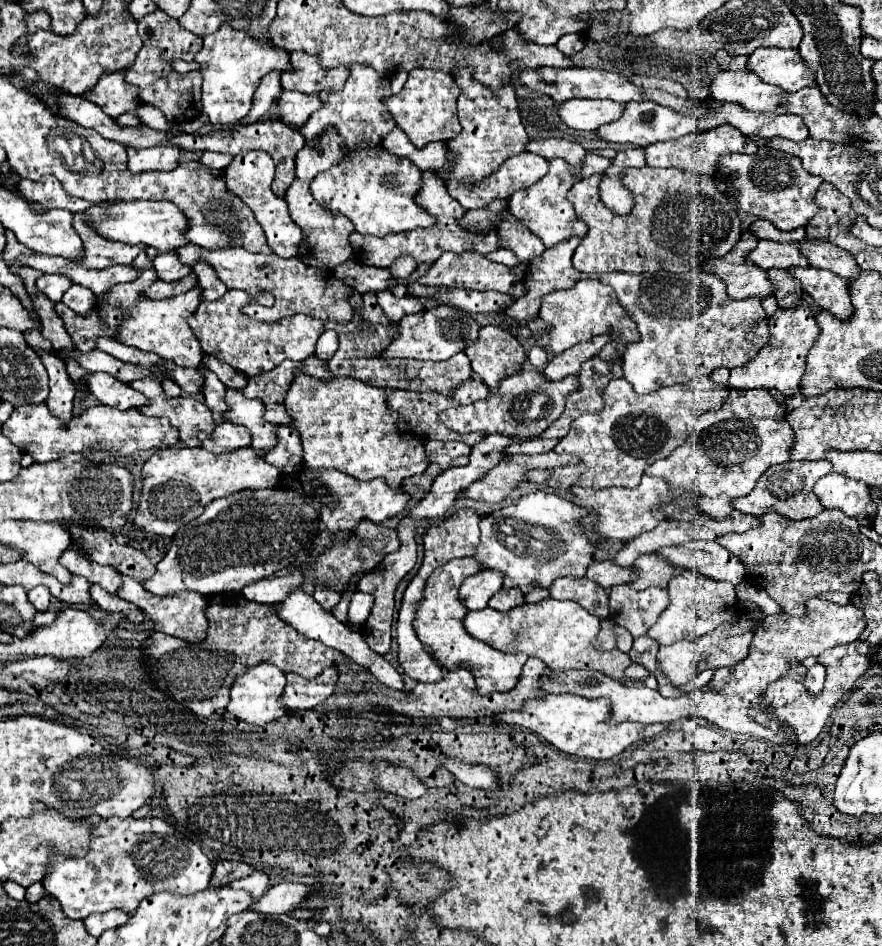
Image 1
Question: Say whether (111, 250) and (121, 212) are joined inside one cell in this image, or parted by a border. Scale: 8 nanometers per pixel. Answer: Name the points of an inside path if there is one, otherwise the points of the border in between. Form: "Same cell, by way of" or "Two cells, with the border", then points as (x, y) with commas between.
Two cells, with the border (84, 212), (89, 216), (92, 227), (102, 237), (112, 241), (127, 243), (128, 245), (154, 248), (159, 252)

